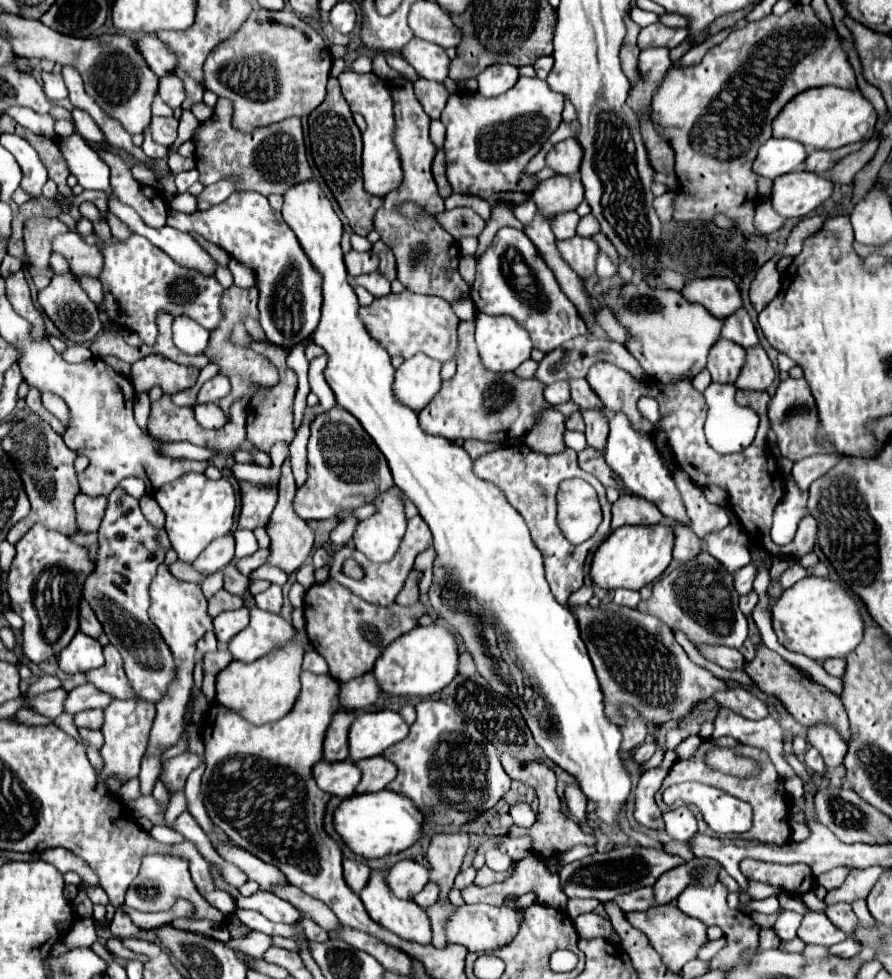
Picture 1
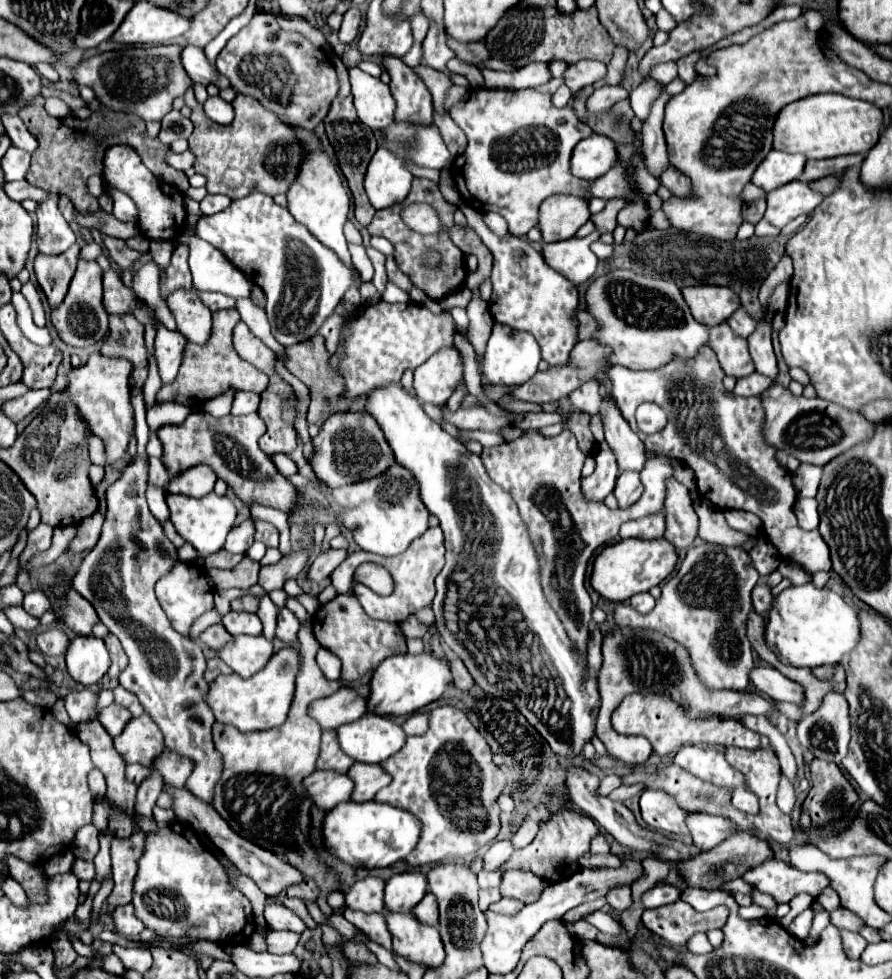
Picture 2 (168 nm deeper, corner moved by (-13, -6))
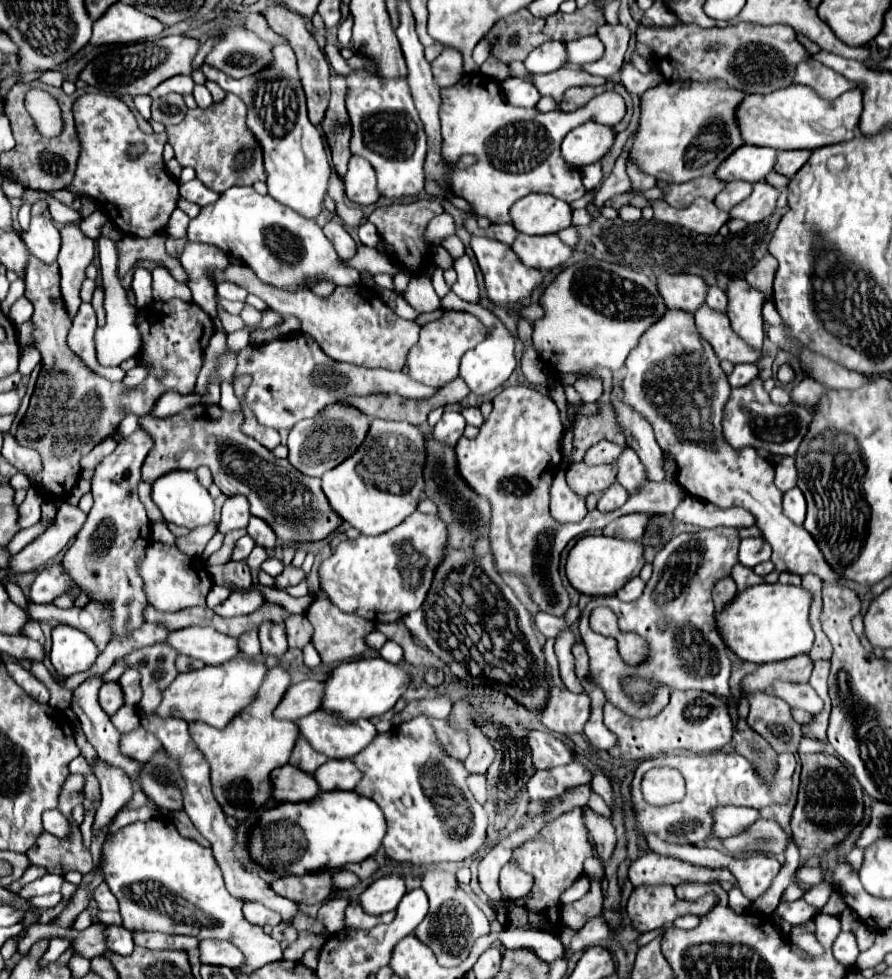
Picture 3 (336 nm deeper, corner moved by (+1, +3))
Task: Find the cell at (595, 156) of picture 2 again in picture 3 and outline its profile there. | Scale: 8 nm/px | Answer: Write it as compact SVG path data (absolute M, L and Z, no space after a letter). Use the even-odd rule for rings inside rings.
M584 123L572 129L562 141L562 157L572 167L586 167L600 161L612 147L614 133L600 123Z

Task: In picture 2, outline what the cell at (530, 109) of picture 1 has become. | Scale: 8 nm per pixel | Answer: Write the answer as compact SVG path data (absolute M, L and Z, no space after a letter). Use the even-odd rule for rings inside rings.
M478 88L450 108L450 116L468 138L462 154L462 178L454 176L462 200L480 212L496 212L508 222L512 236L526 236L538 222L540 204L552 194L576 194L590 200L590 182L570 174L574 146L592 134L590 126L580 126L572 106L554 108L550 94L534 88L490 90Z

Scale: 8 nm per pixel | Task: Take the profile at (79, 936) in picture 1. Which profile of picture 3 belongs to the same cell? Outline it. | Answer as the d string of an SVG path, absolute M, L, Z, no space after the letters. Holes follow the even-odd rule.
M102 761L96 765L96 777L102 791L102 803L92 823L92 835L100 837L102 829L114 819L118 809L122 809L132 799L134 789L122 769L110 769L110 765L102 765Z

